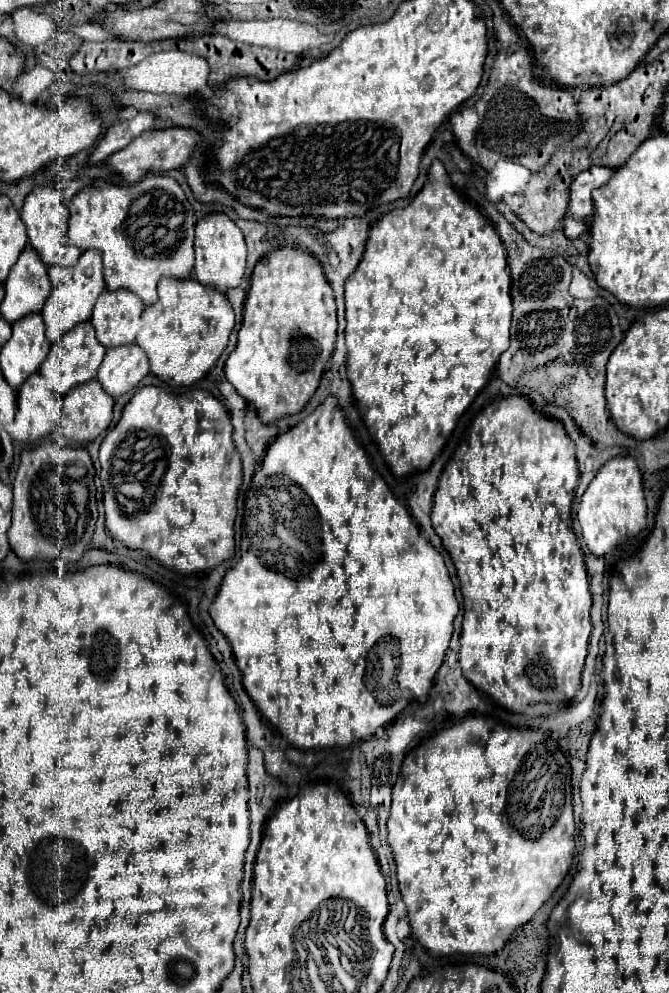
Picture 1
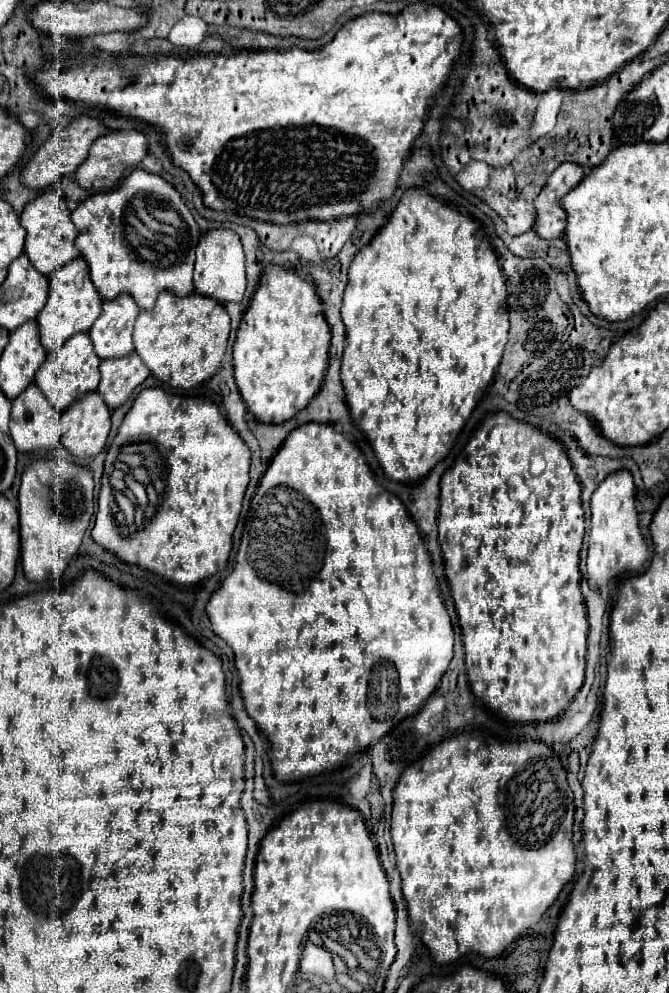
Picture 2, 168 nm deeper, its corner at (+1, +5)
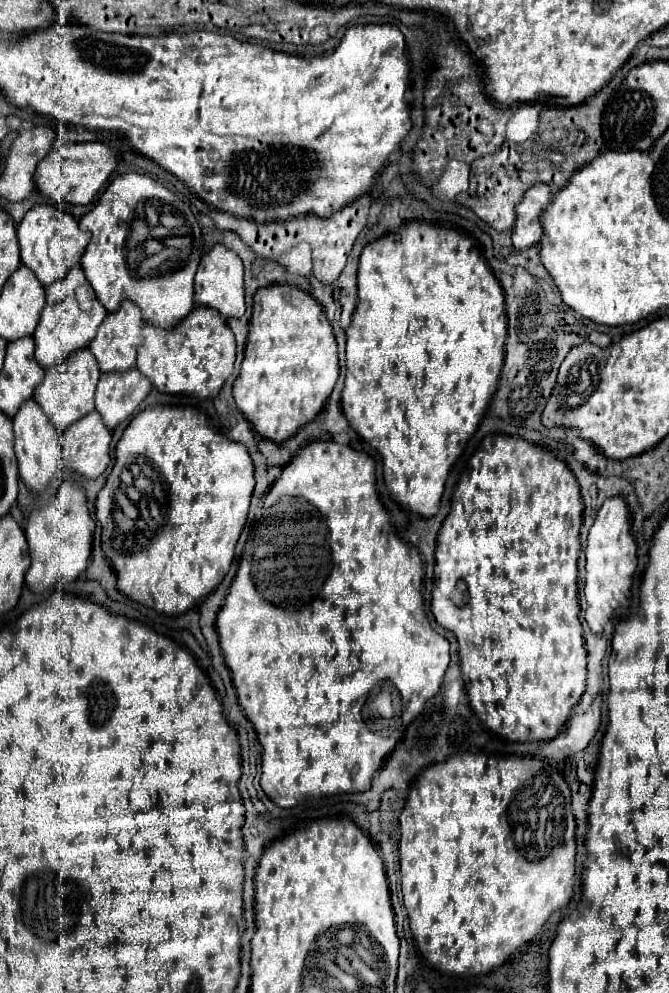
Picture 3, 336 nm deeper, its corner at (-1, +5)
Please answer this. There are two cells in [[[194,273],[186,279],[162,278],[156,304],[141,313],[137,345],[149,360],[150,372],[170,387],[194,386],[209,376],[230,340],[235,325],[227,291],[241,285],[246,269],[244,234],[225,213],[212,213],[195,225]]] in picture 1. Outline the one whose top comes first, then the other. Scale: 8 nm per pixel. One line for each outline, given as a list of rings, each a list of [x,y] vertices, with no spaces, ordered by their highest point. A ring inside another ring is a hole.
[[[212,213],[199,219],[195,225],[194,279],[226,295],[241,285],[246,269],[247,247],[244,234],[225,213]]]
[[[194,277],[162,278],[156,304],[141,313],[137,345],[149,360],[150,372],[170,387],[194,386],[209,376],[212,367],[230,340],[235,325],[234,311],[226,295],[200,284]]]

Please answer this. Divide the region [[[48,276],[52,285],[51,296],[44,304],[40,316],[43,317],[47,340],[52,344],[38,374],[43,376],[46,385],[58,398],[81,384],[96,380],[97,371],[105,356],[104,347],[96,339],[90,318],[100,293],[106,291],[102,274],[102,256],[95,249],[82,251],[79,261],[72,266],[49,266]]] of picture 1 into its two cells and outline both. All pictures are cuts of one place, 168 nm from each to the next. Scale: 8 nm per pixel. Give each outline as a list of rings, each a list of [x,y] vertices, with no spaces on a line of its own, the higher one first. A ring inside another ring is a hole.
[[[95,249],[82,251],[79,261],[72,266],[49,266],[47,269],[52,293],[44,304],[40,316],[43,317],[47,340],[51,344],[56,344],[56,341],[61,340],[63,335],[70,332],[76,324],[90,321],[92,308],[99,299],[100,293],[106,291],[106,285],[102,274],[102,256]]]
[[[90,321],[76,324],[70,332],[63,335],[61,340],[52,344],[47,359],[42,362],[38,374],[43,376],[48,389],[54,392],[55,396],[65,398],[72,388],[96,380],[105,351],[102,344],[97,341],[95,330]]]

